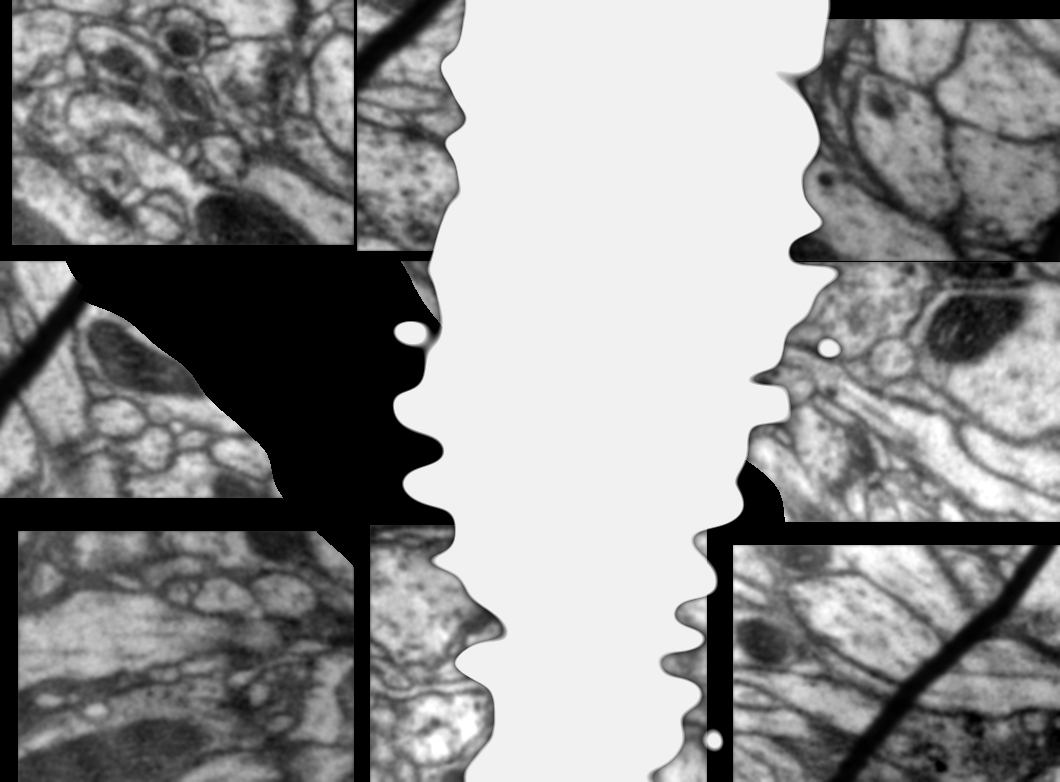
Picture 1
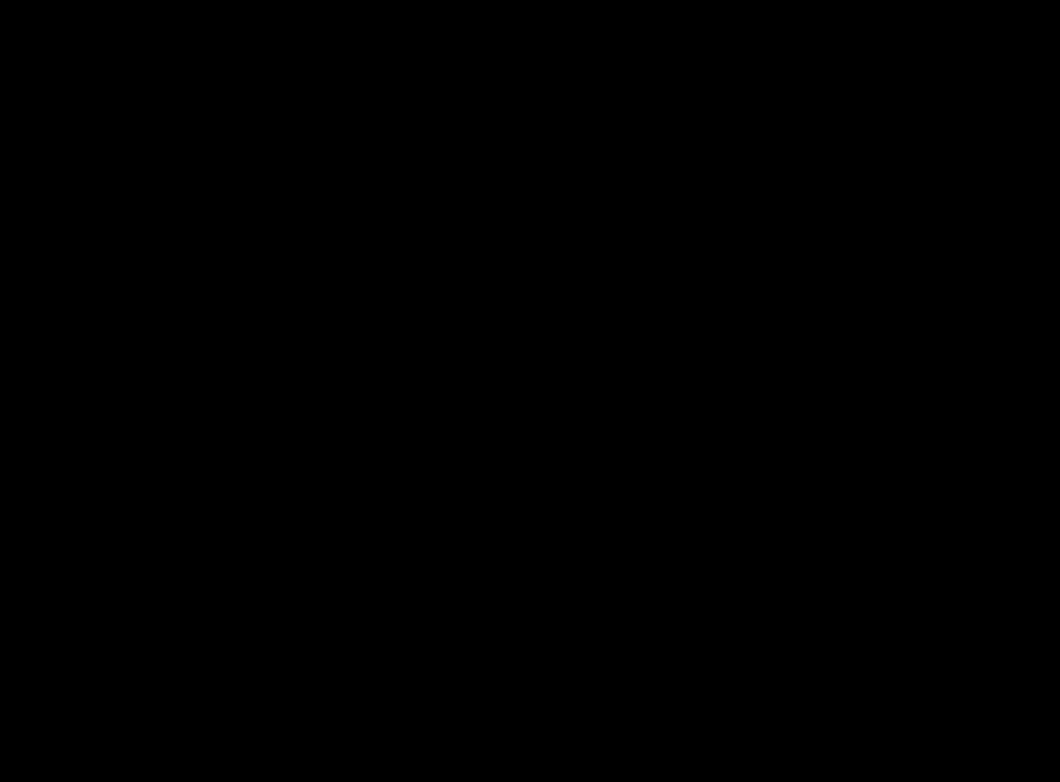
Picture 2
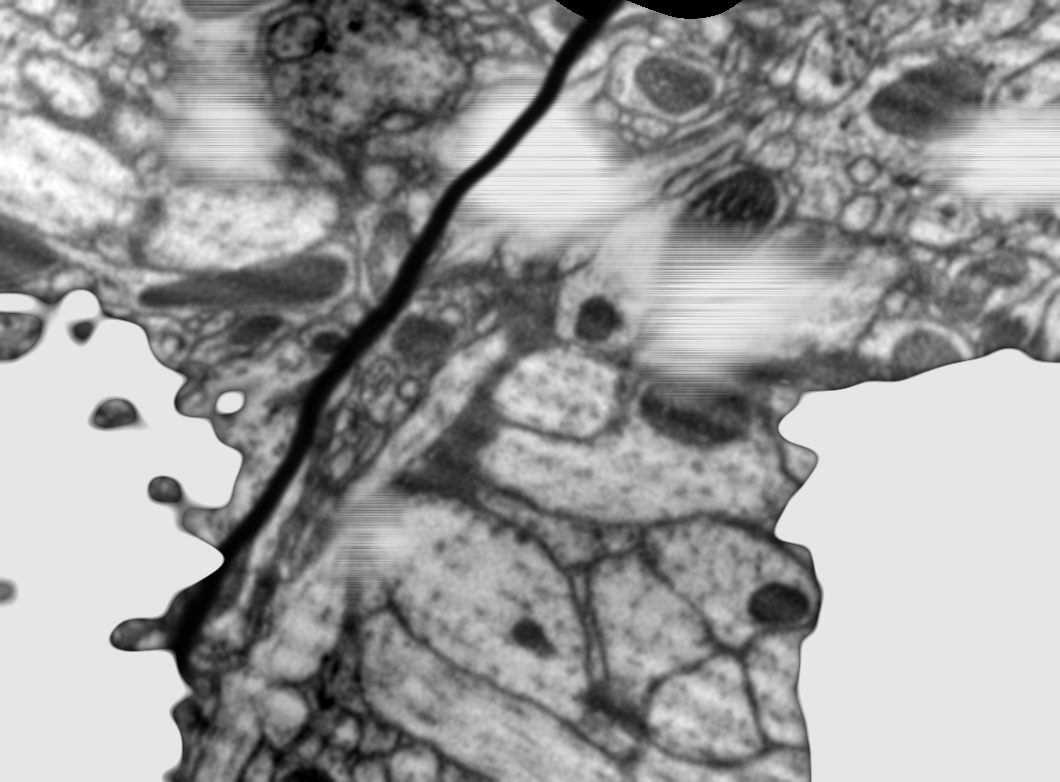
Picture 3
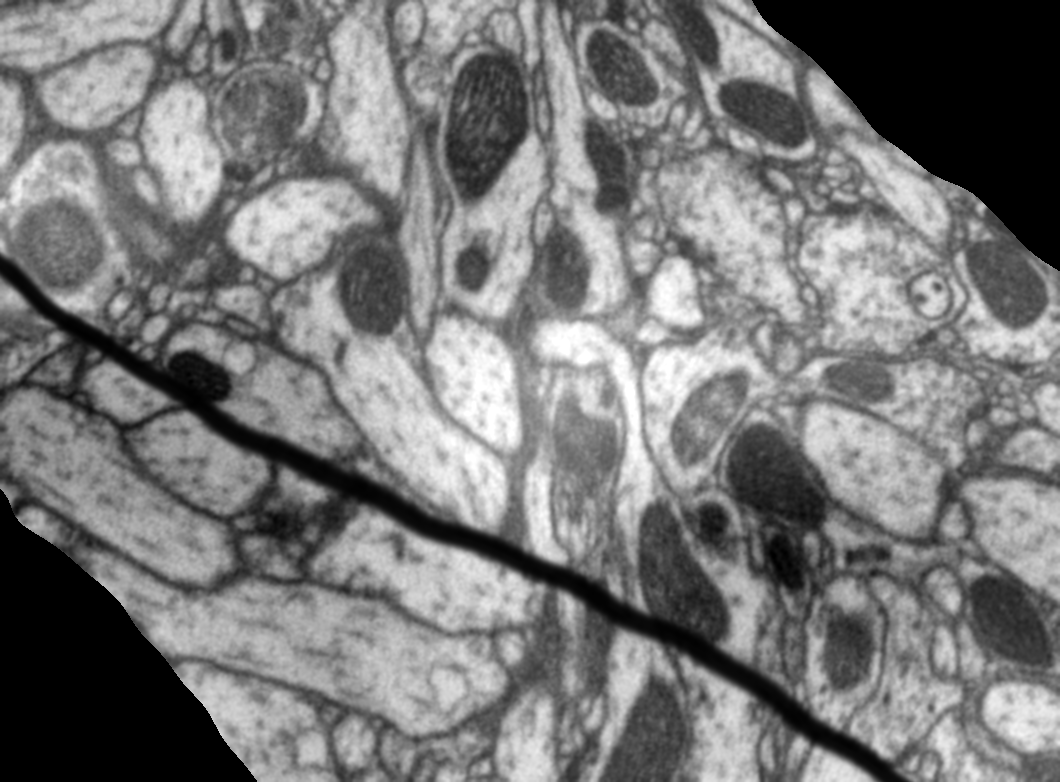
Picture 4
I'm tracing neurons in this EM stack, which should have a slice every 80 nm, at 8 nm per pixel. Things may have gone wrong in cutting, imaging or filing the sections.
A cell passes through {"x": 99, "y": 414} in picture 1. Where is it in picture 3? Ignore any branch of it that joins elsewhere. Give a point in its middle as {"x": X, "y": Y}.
{"x": 409, "y": 768}

